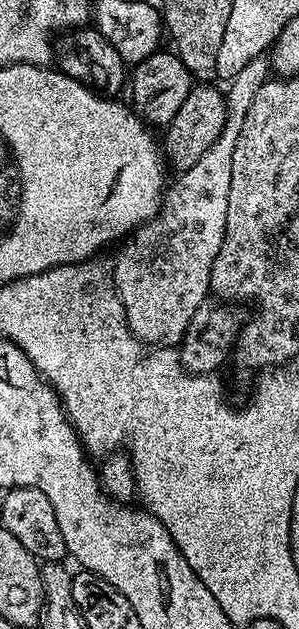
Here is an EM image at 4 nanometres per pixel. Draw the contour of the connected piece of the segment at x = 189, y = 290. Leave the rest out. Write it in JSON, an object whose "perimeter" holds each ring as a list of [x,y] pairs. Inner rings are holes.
{"perimeter":[[[261,55],[252,57],[252,61],[248,61],[248,65],[244,65],[244,69],[240,69],[240,73],[229,80],[227,87],[230,88],[225,88],[224,91],[226,116],[224,129],[220,129],[220,137],[212,141],[212,146],[201,155],[196,165],[181,172],[177,176],[178,180],[175,183],[173,180],[165,188],[157,213],[142,226],[134,228],[129,238],[117,248],[118,260],[112,263],[114,286],[118,288],[118,295],[122,298],[130,332],[143,344],[163,347],[181,344],[188,329],[188,321],[192,321],[192,313],[196,313],[196,309],[200,309],[200,305],[211,294],[212,261],[216,261],[216,253],[220,253],[228,221],[228,193],[232,189],[232,157],[236,154],[236,141],[240,138],[240,129],[244,129],[244,117],[248,117],[248,109],[252,106],[256,93],[264,89],[266,80],[271,75],[269,58]]]}

